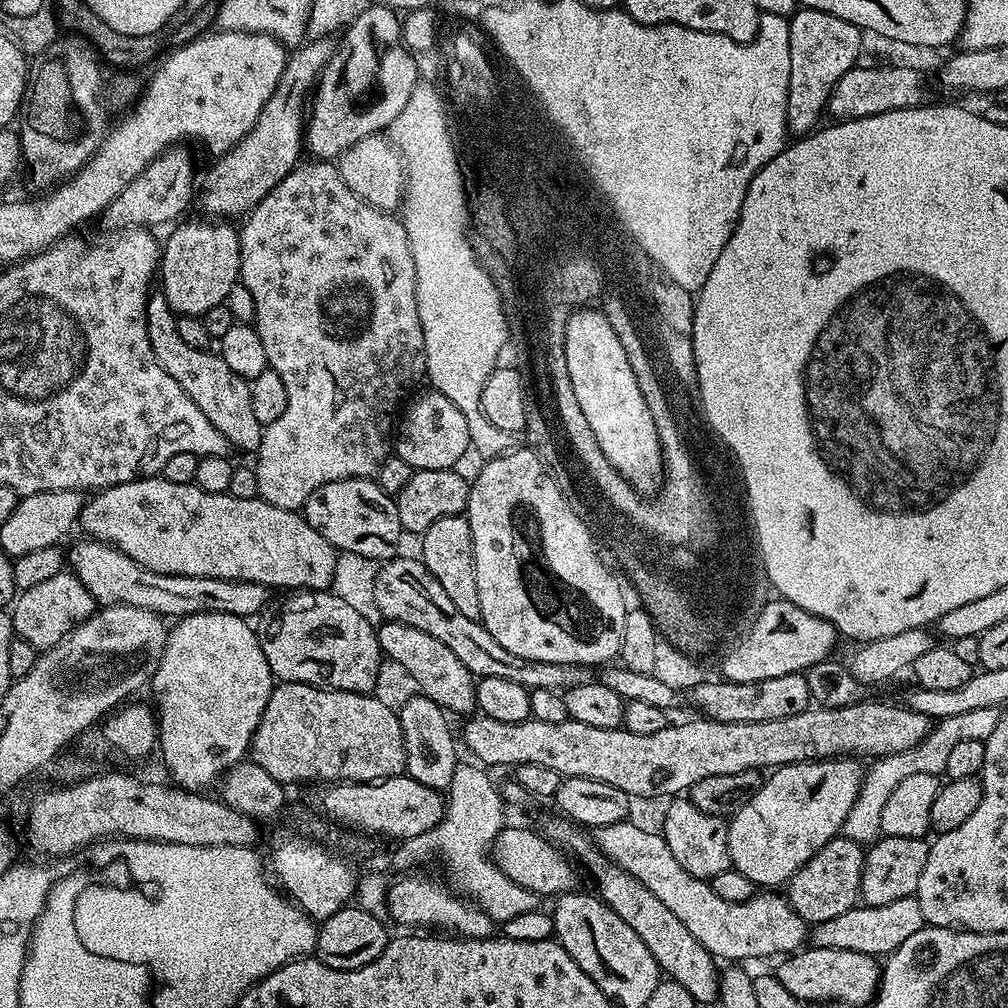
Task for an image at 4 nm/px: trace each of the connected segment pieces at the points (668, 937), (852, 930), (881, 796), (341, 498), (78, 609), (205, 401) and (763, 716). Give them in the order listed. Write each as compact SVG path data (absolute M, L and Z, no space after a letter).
M564 818L559 819L546 821L542 835L588 867L589 874L596 879L595 891L600 899L610 906L614 914L618 914L618 918L622 918L622 922L626 922L626 926L630 926L630 930L634 930L634 934L638 934L638 938L642 938L646 950L650 950L667 979L676 980L684 986L697 1005L715 1005L720 995L721 974L721 969L716 968L717 957L708 952L706 946L702 946L702 942L698 942L698 938L694 938L694 934L690 934L690 930L686 930L686 926L682 926L682 922L678 922L678 918L674 918L674 914L670 914L670 910L666 910L666 906L662 906L662 902L658 902L658 898L654 898L642 882L638 882L638 878L626 874L626 870L612 863L589 837L587 840L583 836L585 833L577 825Z
M907 896L906 898L898 898L898 902L886 902L886 906L878 906L877 908L857 906L846 910L846 914L838 914L838 918L830 918L826 922L815 925L810 932L810 944L814 948L854 950L867 956L884 958L896 952L898 946L902 946L902 942L906 942L906 938L918 934L918 930L923 927L925 927L925 922L922 906L918 906L915 896Z
M996 706L977 708L965 707L962 714L954 714L953 717L941 719L929 732L927 738L918 746L910 750L904 750L898 754L881 756L871 761L872 769L867 769L863 775L860 793L854 802L854 806L848 811L848 817L844 820L843 835L854 843L861 846L871 846L881 839L882 833L882 809L886 801L890 799L890 793L898 787L910 774L934 774L940 776L946 770L946 762L954 751L958 742L974 742L975 740L986 741L990 734L994 734L994 726L998 726L998 718L1001 709Z
M375 479L326 482L306 498L302 515L307 524L314 526L341 553L353 552L377 562L387 562L397 555L402 529L396 502L380 489Z
M65 570L54 574L54 578L49 578L47 582L38 582L38 586L23 589L15 597L10 608L12 630L19 639L30 642L30 646L38 650L52 648L65 640L78 625L85 624L97 611L98 605L90 590L82 586L75 574Z
M152 294L148 297L148 333L152 352L160 365L186 390L188 397L210 418L210 422L228 439L233 449L241 448L244 452L255 453L260 447L262 426L258 418L254 418L254 410L250 407L249 381L243 380L219 354L212 350L186 346L182 342L182 334L176 329L177 317L168 305L163 294Z
M795 672L794 674L782 674L778 678L766 678L762 682L734 682L716 678L716 681L705 679L690 692L690 697L703 715L709 720L726 722L727 724L749 724L750 722L774 722L778 718L790 718L794 714L802 714L810 706L810 695L807 688L805 673Z

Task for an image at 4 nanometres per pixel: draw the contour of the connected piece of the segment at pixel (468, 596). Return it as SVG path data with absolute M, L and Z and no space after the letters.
M467 515L447 516L438 518L434 526L430 526L424 533L420 544L419 559L430 570L434 578L438 578L438 586L446 590L450 602L458 606L461 614L466 618L480 620L482 602L478 602L478 578L476 577L476 559L472 549L472 527Z

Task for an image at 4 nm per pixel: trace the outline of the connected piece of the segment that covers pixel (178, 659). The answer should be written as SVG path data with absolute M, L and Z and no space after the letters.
M199 612L193 616L185 616L175 621L176 629L167 633L164 642L164 653L160 659L160 665L156 667L156 672L152 675L150 689L156 695L155 711L158 713L158 752L164 755L164 764L168 767L168 772L173 776L175 783L179 787L189 792L200 792L208 790L208 787L215 785L223 777L224 773L233 764L241 763L249 755L252 735L256 732L258 722L268 705L268 699L272 696L274 687L274 677L270 666L264 657L264 651L260 645L260 636L252 633L252 628L247 619L230 614L218 614L217 612Z

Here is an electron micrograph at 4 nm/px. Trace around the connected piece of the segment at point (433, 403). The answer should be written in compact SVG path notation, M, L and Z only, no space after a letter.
M437 392L429 393L416 401L409 410L400 437L398 432L394 440L395 455L402 457L413 470L455 469L456 463L470 452L469 427L466 426L466 418L444 395Z

